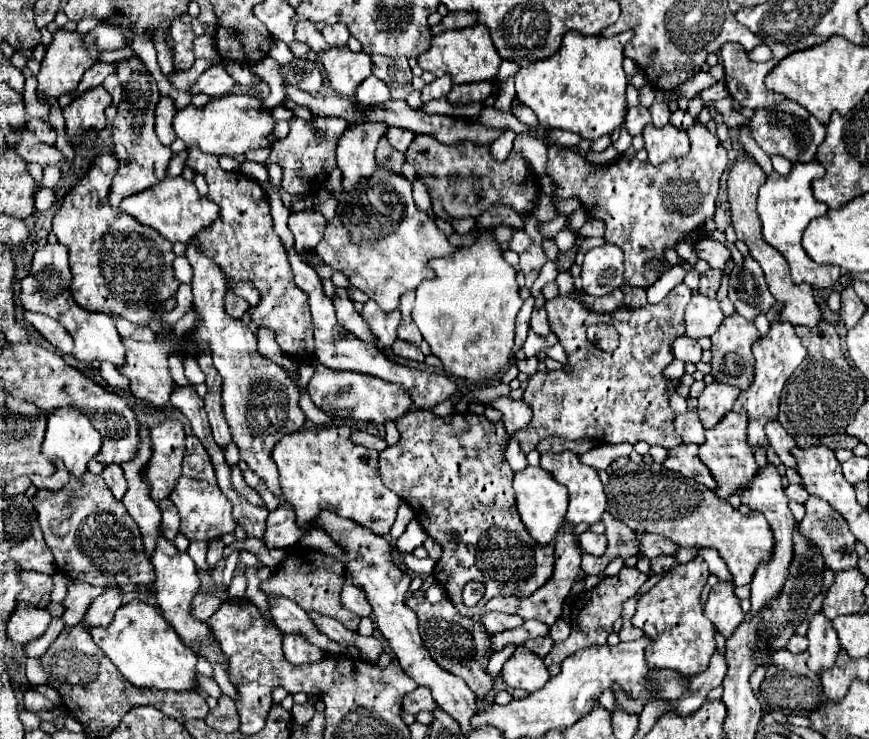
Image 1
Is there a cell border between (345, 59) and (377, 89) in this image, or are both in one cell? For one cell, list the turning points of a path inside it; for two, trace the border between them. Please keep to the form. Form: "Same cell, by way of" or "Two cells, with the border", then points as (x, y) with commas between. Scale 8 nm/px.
Two cells, with the border (353, 98), (355, 92), (357, 91), (357, 88), (361, 85), (361, 82), (363, 82), (363, 80), (366, 80), (370, 75), (372, 75)

